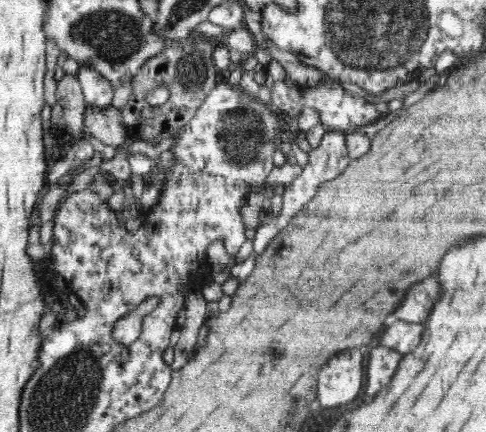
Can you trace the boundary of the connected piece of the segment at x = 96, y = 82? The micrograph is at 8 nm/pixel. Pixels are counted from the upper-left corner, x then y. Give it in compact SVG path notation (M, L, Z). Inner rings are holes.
M82 64L77 73L86 105L102 108L111 105L114 90L111 82L88 64Z

